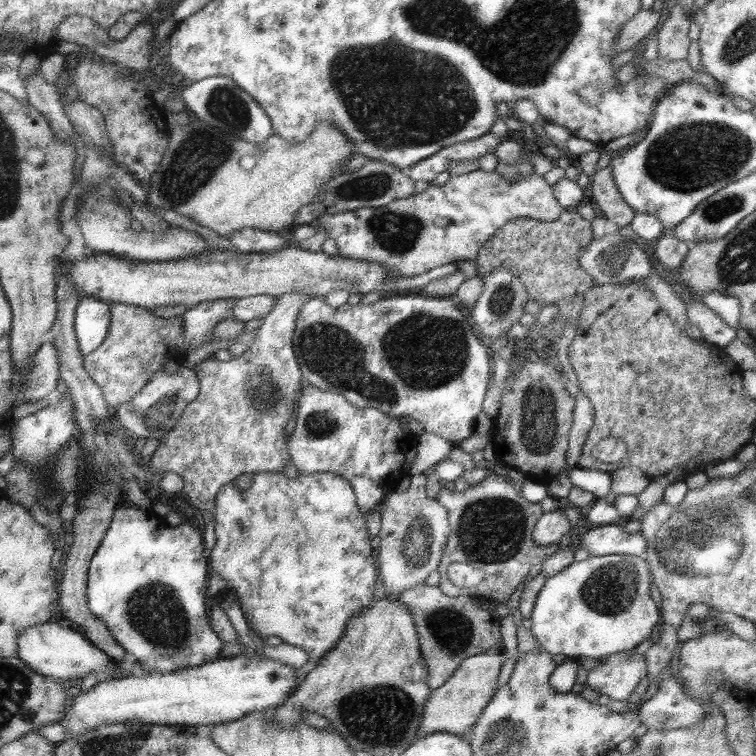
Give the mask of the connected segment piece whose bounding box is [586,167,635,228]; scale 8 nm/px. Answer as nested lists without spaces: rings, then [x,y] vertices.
[[[609,167],[596,170],[586,188],[587,200],[597,204],[599,215],[619,228],[629,224],[635,212],[621,198]]]

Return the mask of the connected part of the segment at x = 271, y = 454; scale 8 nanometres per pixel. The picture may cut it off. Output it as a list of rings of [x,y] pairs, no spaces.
[[[289,292],[277,296],[277,301],[269,312],[260,319],[261,324],[252,332],[253,341],[237,358],[218,361],[213,358],[203,359],[194,365],[198,380],[198,394],[185,406],[181,416],[167,434],[159,438],[159,446],[149,458],[147,468],[155,473],[149,476],[143,488],[157,486],[163,474],[173,472],[181,478],[187,500],[197,510],[213,512],[217,491],[242,474],[281,473],[289,462],[285,446],[285,425],[291,418],[291,404],[297,401],[301,390],[302,374],[297,366],[292,349],[291,337],[295,319],[303,301],[309,296],[300,292]]]

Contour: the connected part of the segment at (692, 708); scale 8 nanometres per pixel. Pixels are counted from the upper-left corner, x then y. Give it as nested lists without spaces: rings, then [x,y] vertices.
[[[677,676],[666,677],[658,684],[655,694],[642,702],[636,710],[640,724],[646,730],[675,730],[679,727],[687,727],[697,724],[706,718],[708,708],[696,700],[691,700],[682,690]]]

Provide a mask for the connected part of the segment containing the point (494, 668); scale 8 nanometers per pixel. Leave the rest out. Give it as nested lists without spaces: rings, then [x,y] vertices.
[[[500,642],[495,649],[464,658],[457,665],[451,677],[443,682],[443,685],[430,690],[424,702],[423,714],[419,723],[420,733],[426,735],[446,731],[449,734],[459,736],[467,734],[470,726],[473,726],[483,707],[492,697],[493,690],[496,690],[498,670],[506,660],[502,649]]]

